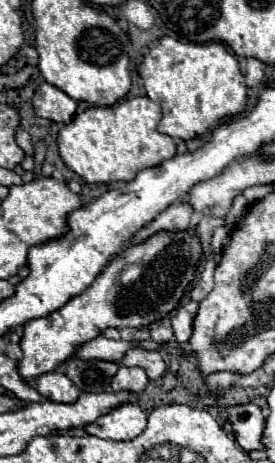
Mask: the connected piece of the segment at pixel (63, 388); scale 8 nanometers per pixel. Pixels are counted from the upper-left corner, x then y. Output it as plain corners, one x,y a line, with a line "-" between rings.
53,370
39,376
37,390
43,398
51,402
65,402
65,404
73,404
81,394
81,390
77,390
77,386
61,370

